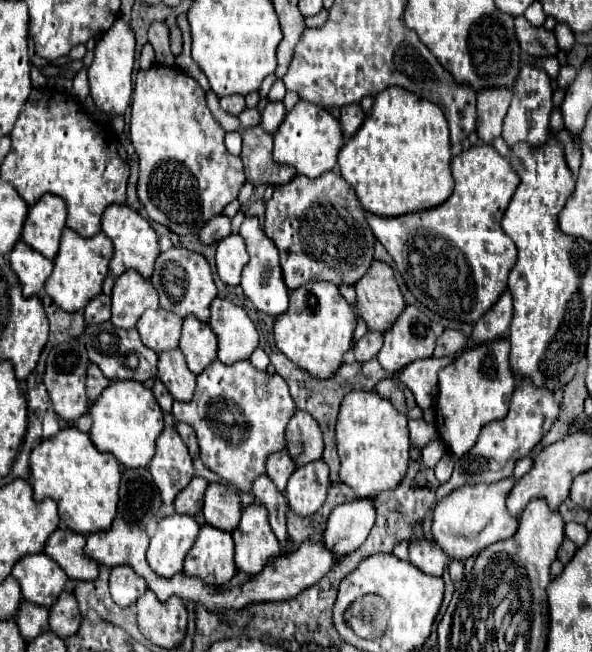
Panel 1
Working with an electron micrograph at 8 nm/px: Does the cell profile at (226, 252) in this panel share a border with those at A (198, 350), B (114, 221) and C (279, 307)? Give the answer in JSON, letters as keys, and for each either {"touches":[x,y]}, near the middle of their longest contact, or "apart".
{"A":"apart","B":"apart","C":{"touches":[248,255]}}

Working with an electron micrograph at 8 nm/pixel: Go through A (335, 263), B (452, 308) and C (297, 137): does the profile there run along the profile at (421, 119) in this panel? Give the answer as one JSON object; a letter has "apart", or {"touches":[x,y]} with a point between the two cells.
{"A":{"touches":[351,188]},"B":{"touches":[421,210]},"C":{"touches":[337,154]}}

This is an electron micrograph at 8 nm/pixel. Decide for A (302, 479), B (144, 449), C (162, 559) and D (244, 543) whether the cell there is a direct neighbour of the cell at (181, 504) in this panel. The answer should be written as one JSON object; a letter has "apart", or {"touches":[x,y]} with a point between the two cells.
{"A":"apart","B":"apart","C":{"touches":[185,514]},"D":"apart"}

